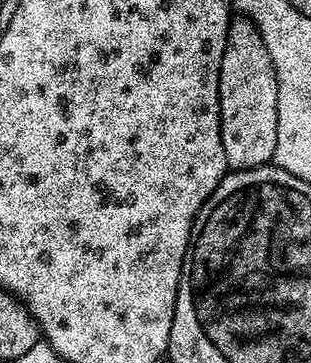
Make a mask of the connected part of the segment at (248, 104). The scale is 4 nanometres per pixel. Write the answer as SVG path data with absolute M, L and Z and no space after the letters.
M243 16L229 21L226 36L226 52L222 56L220 69L220 131L222 148L232 168L249 170L251 166L266 166L274 159L274 148L278 144L278 80L276 69L270 60L270 52L262 40L256 25Z

